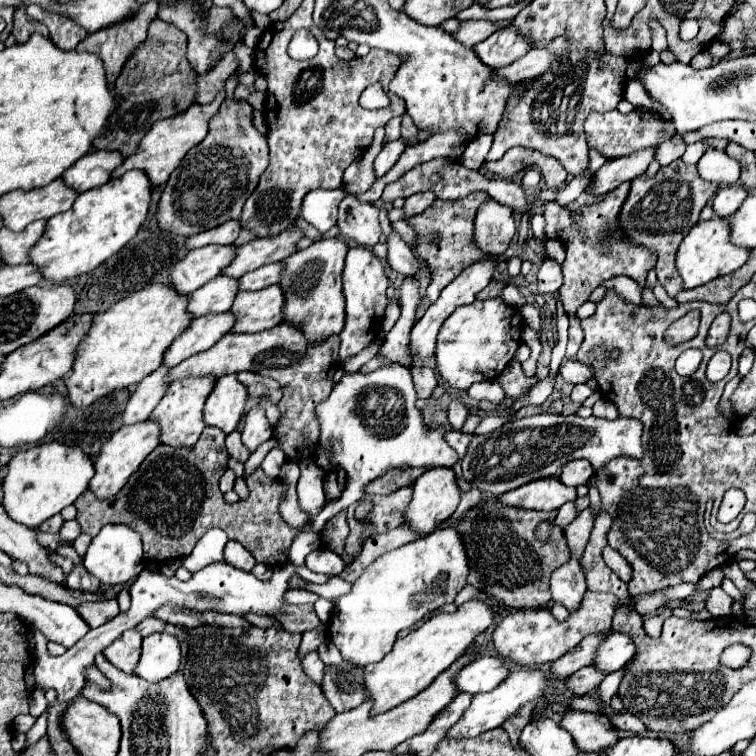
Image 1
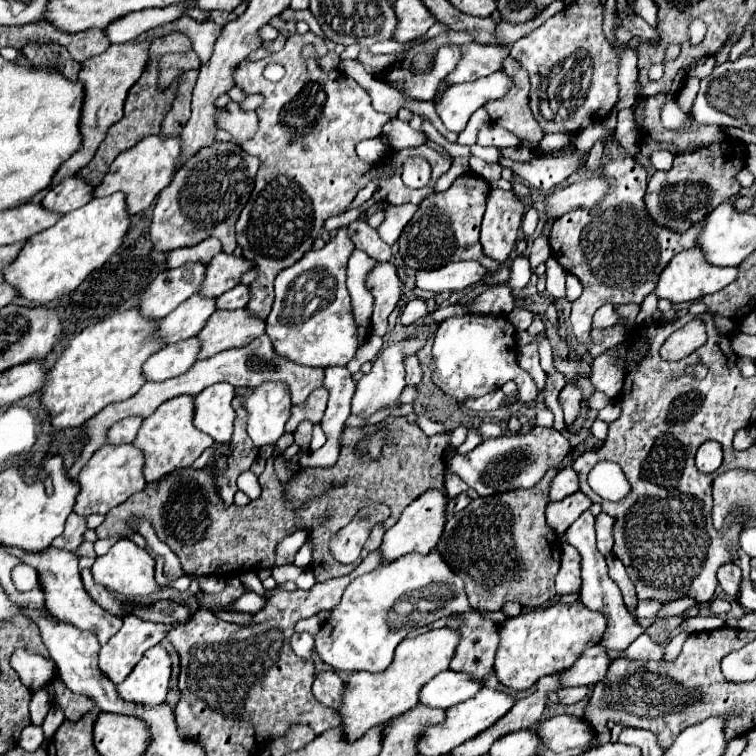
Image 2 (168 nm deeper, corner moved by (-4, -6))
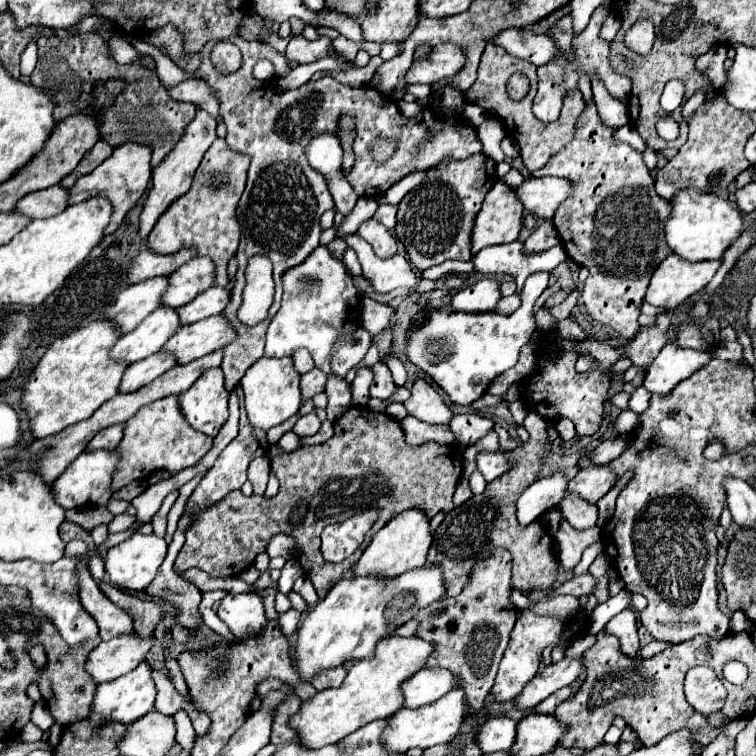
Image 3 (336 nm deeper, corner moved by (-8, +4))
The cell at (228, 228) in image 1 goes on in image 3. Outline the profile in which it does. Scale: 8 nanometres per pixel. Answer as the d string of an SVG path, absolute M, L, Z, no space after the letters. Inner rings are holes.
M183 248L181 252L169 254L169 256L159 256L159 254L153 254L149 250L143 250L129 262L129 268L127 268L129 284L139 284L139 282L155 278L155 276L167 276L177 266L185 264L187 260L191 260L195 256L197 254L189 248Z

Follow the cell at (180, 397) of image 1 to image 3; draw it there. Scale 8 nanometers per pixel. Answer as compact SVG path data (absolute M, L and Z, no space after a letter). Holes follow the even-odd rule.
M177 396L155 400L143 406L133 418L125 422L123 438L115 448L119 452L119 462L113 472L111 490L115 492L133 480L147 478L147 474L153 474L157 470L167 470L171 474L177 474L189 466L195 466L209 452L211 444L213 444L211 436L193 432L193 428L185 424L185 418L177 408Z

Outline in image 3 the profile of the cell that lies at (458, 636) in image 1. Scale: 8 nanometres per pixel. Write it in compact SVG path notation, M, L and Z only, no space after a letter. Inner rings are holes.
M389 636L377 644L375 656L369 660L359 660L349 668L345 682L339 688L327 688L301 702L295 716L289 718L289 726L297 732L297 742L303 748L323 748L327 744L337 744L361 726L391 716L401 708L401 684L421 670L425 658L433 652L433 646L417 636L397 638Z

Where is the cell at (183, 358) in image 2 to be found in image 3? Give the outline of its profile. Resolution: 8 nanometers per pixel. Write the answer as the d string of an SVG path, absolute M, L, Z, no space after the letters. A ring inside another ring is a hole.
M157 352L145 360L139 360L137 364L127 366L127 370L121 378L121 384L119 384L119 394L127 394L133 390L139 390L141 386L147 386L149 382L153 382L157 376L165 374L175 364L177 362L173 360L173 356L169 356L165 352Z

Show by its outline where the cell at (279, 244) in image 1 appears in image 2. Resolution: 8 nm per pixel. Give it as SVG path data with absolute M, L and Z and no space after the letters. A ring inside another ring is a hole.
M225 252L217 254L217 258L213 258L207 266L209 270L205 286L201 288L205 296L221 296L223 292L235 288L241 282L241 274L253 268L253 264L245 256L235 256Z

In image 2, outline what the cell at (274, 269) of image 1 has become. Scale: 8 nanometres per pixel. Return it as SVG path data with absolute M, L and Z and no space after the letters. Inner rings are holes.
M245 284L235 286L233 290L227 290L217 298L217 308L219 310L235 310L235 308L245 308L251 298L251 288Z

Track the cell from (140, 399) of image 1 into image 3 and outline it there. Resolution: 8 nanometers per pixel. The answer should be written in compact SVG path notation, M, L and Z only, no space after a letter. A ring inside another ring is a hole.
M115 424L115 426L109 426L105 430L101 430L91 442L89 446L85 448L85 452L91 452L91 450L113 450L119 442L121 442L121 436L123 436L123 424Z

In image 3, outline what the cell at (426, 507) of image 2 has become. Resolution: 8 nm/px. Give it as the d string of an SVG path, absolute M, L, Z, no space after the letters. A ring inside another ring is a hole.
M421 510L403 512L373 536L371 544L363 550L361 558L353 564L353 578L369 576L369 574L377 574L381 578L383 576L395 578L413 568L421 568L425 564L429 544L431 544L431 532L429 532L429 520L425 518L425 514Z

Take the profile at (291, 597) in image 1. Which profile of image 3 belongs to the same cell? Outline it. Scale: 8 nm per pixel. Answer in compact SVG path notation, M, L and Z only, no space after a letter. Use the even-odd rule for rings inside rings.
M135 532L111 548L105 558L105 572L113 586L123 590L145 590L157 574L167 552L167 542L155 534Z

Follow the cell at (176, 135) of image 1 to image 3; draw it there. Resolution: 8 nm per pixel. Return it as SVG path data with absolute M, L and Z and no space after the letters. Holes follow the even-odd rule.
M123 144L123 146L115 148L113 154L97 170L93 170L91 174L81 176L69 188L67 204L73 206L73 204L89 200L93 196L107 198L111 202L111 206L113 206L113 214L111 214L109 226L105 228L105 234L111 234L111 232L115 232L115 228L119 228L119 224L123 222L129 208L135 206L135 202L145 194L149 178L151 178L151 154L149 154L149 148L145 148L141 144Z

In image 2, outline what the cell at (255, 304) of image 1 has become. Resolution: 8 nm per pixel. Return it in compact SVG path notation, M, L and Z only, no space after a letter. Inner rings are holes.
M247 308L217 310L197 334L203 340L201 360L229 348L247 346L253 338L265 334L265 328L265 320Z

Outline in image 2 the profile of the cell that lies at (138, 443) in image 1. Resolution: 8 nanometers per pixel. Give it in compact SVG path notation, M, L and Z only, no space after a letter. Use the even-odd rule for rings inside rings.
M105 442L77 476L77 482L81 484L81 494L73 510L81 516L107 514L111 508L123 504L131 494L139 492L145 486L143 466L145 466L145 454L137 446L133 444L115 446L115 444Z

